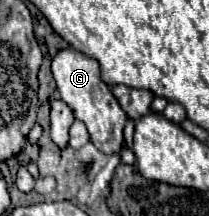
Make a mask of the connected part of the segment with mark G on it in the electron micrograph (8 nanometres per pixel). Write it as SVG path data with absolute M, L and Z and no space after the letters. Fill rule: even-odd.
M62 49L52 59L52 75L58 85L60 99L74 111L74 117L86 123L92 143L108 155L118 155L122 163L134 163L134 153L124 145L124 125L126 113L114 99L110 87L100 79L100 67L94 59L78 53L74 49Z

